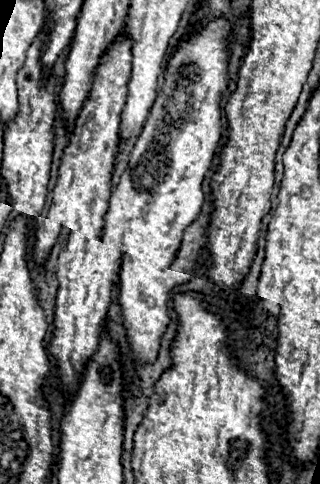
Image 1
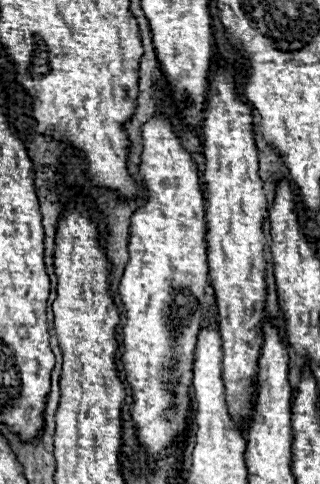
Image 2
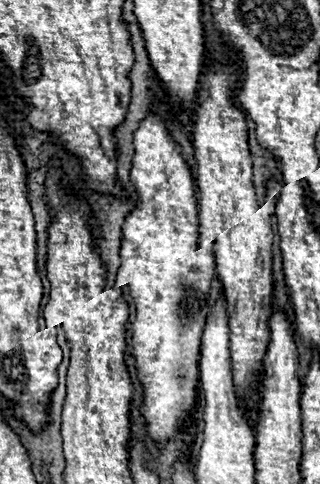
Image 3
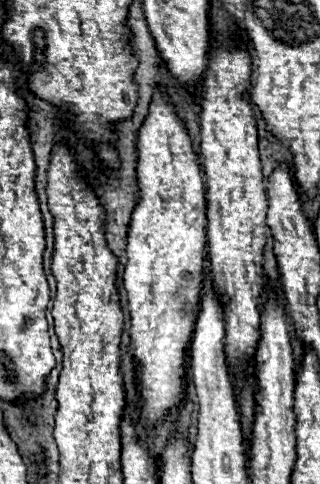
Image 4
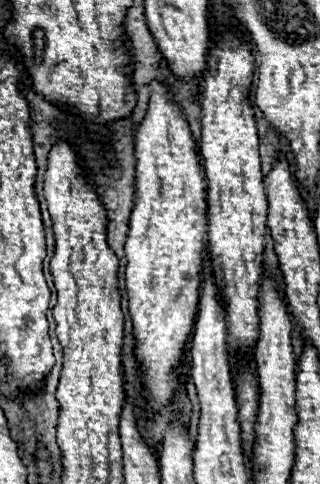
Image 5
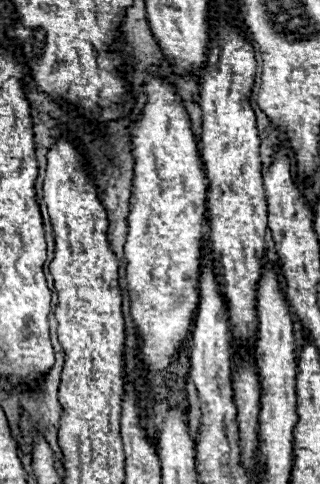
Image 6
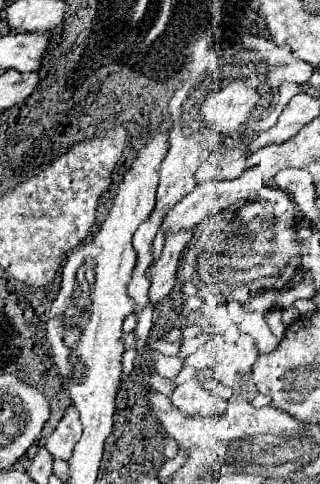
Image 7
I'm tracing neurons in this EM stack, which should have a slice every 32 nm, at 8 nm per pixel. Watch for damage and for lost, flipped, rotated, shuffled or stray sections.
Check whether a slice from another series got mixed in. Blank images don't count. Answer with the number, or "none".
7

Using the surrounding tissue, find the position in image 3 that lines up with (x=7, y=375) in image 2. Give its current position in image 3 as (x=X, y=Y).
(x=15, y=370)

